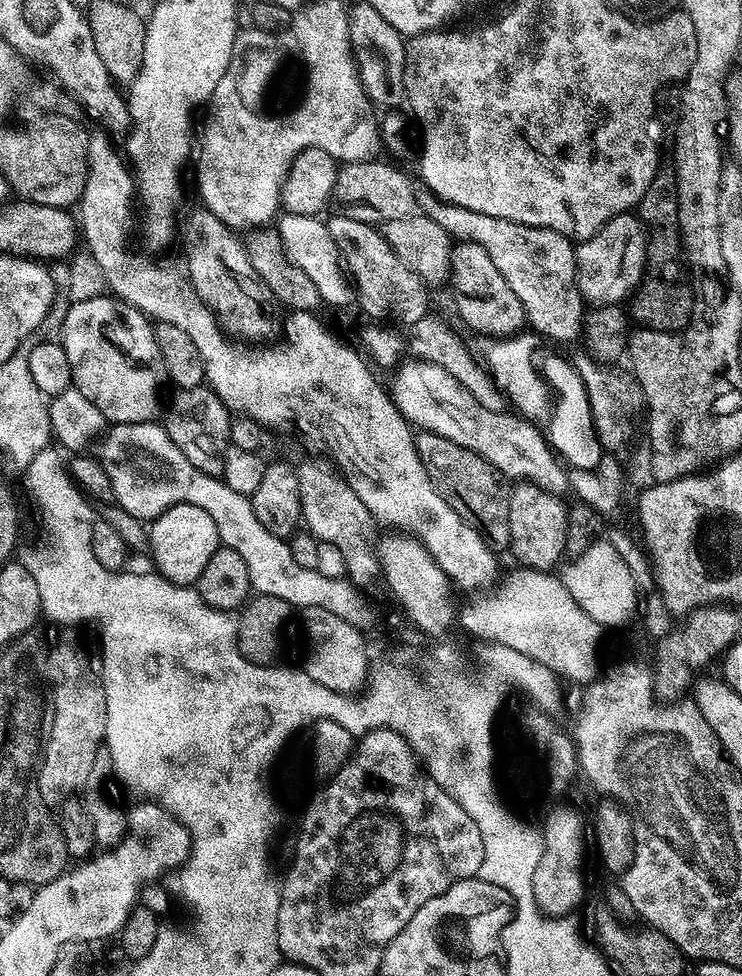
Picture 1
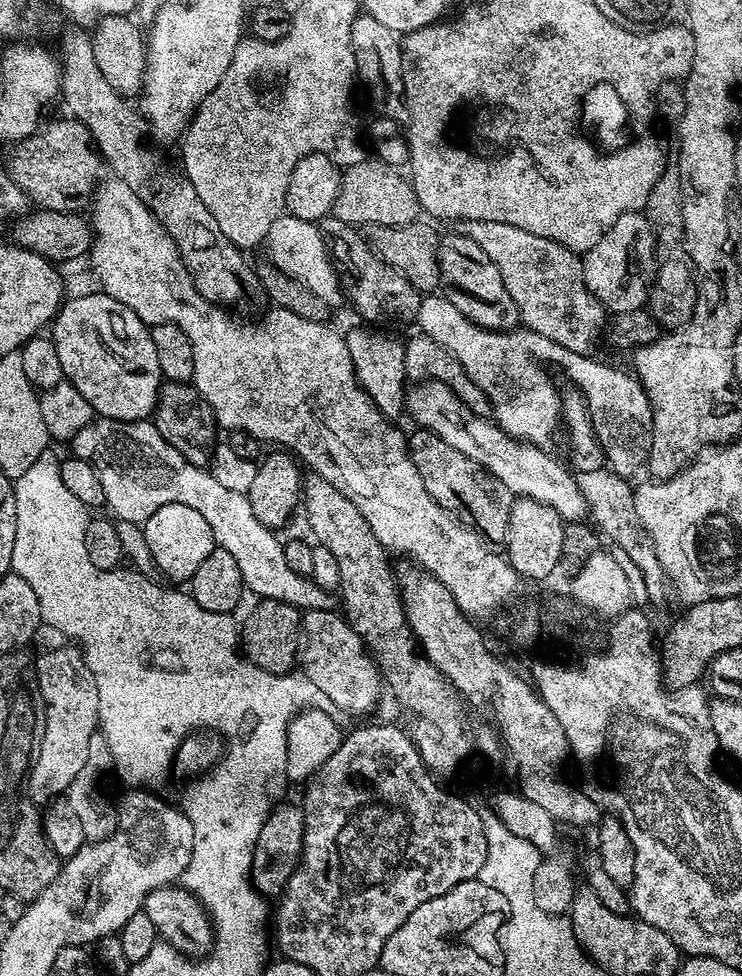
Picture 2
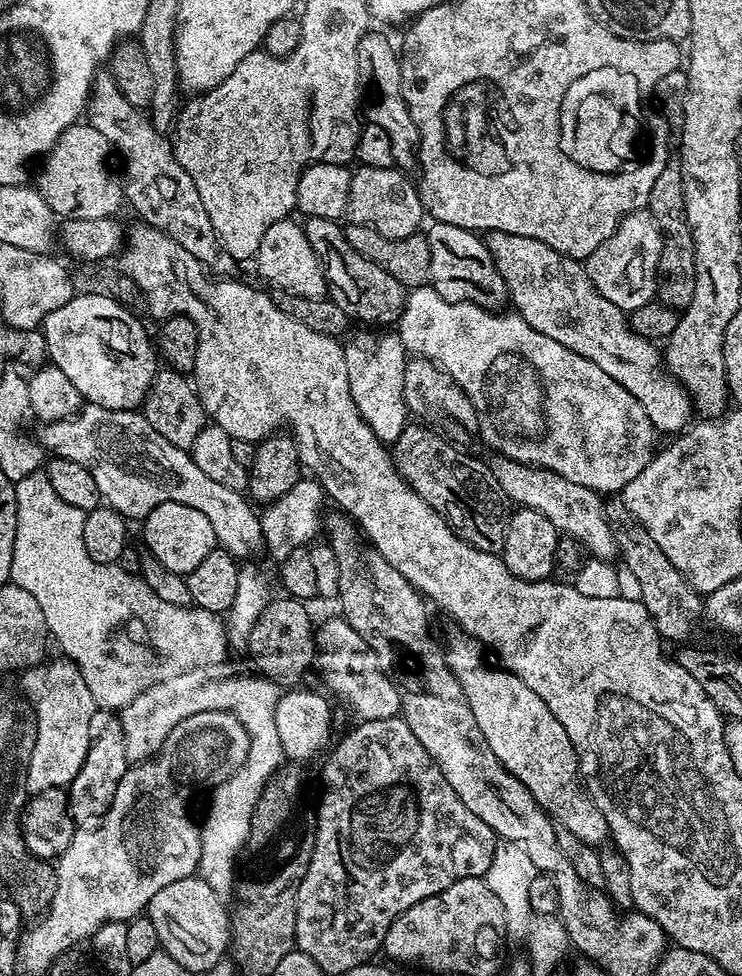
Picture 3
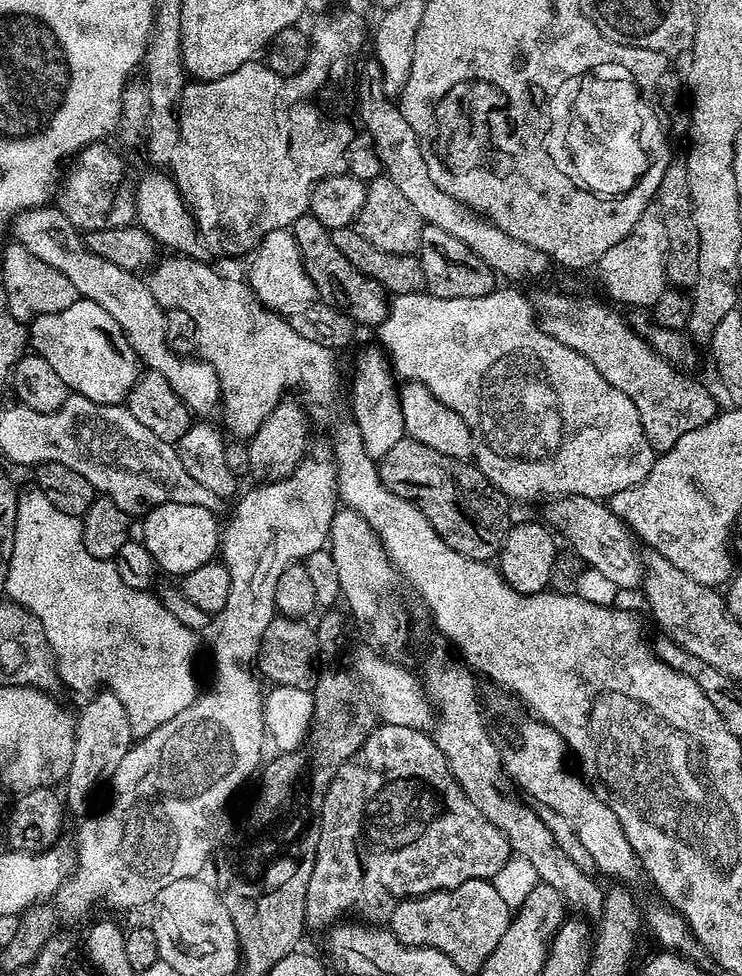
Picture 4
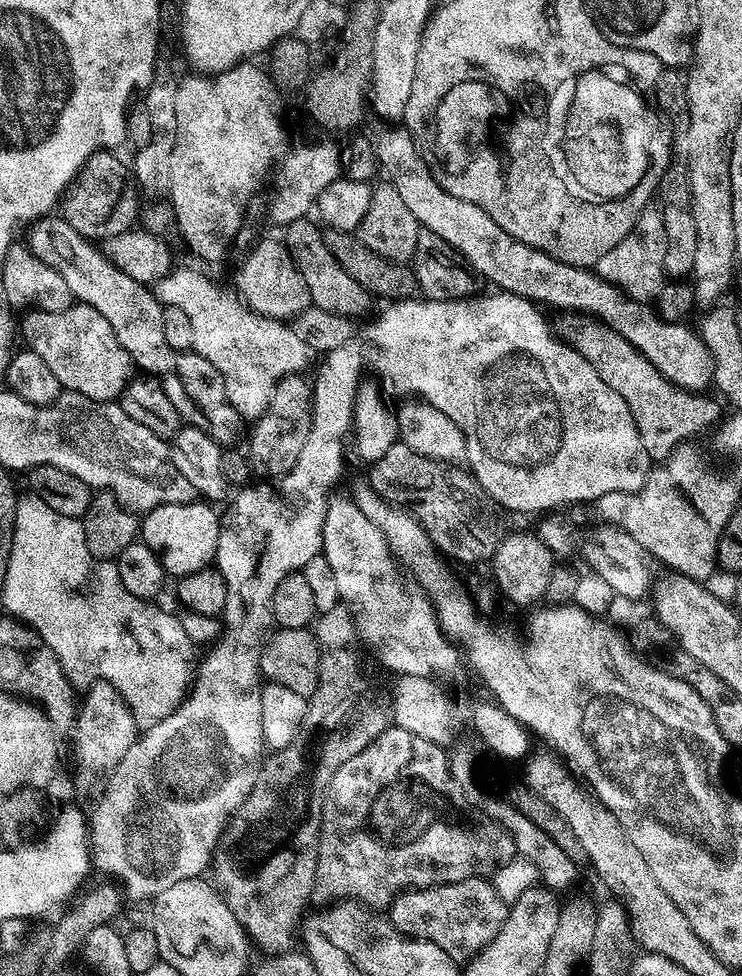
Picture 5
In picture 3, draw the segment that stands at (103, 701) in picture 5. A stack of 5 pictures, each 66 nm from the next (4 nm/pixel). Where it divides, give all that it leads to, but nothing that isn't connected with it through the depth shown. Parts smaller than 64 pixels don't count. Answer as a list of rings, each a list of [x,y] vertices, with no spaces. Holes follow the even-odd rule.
[[[97,710],[90,718],[90,738],[82,770],[78,770],[66,789],[69,813],[77,826],[92,826],[103,820],[108,812],[110,797],[116,792],[118,782],[124,776],[124,769],[129,764],[120,717],[114,712]]]

